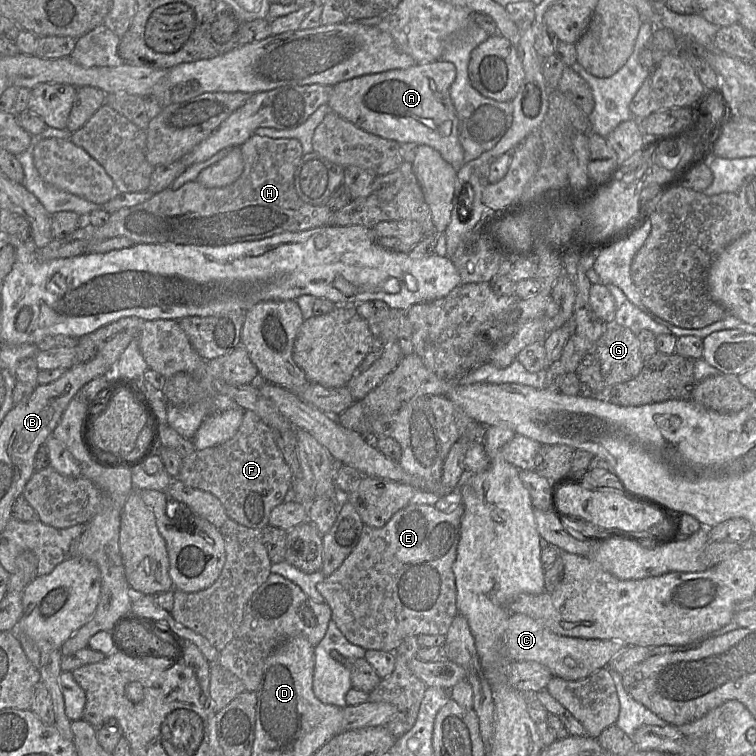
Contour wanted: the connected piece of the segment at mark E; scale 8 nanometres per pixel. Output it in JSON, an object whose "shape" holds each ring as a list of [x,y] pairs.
{"shape":[[[409,503],[381,528],[364,525],[357,545],[341,566],[317,584],[318,592],[331,609],[331,620],[350,643],[365,650],[395,652],[407,636],[447,634],[459,614],[452,566],[457,556],[462,516],[461,504],[453,504],[443,512],[435,506]]]}

